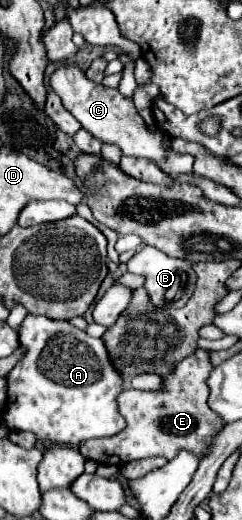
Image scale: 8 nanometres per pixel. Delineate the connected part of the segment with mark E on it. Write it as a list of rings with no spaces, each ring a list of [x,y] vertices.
[[[198,348],[192,356],[178,362],[176,370],[164,378],[162,392],[142,392],[128,388],[118,396],[118,410],[126,420],[126,430],[116,436],[86,440],[78,446],[80,454],[86,460],[98,464],[126,464],[132,460],[142,460],[148,456],[164,456],[172,460],[178,450],[190,450],[200,458],[206,456],[210,442],[224,428],[222,420],[208,408],[208,386],[206,378],[212,370],[208,352]]]

